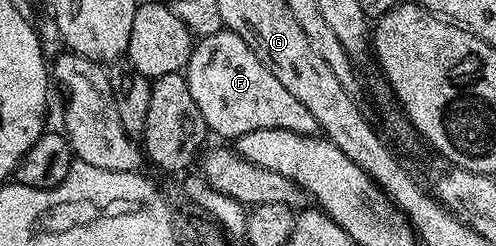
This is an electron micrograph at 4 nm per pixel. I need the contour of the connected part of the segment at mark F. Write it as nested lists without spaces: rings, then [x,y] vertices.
[[[228,29],[202,35],[193,44],[193,52],[183,72],[191,97],[203,113],[210,132],[236,137],[251,129],[287,129],[300,135],[316,135],[318,123],[311,112],[255,57],[251,45]]]

